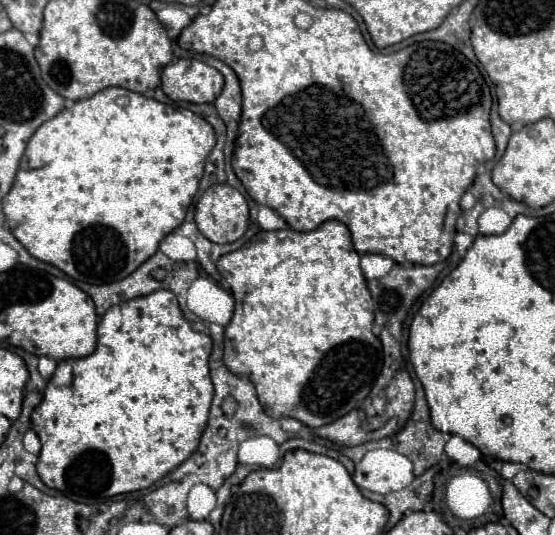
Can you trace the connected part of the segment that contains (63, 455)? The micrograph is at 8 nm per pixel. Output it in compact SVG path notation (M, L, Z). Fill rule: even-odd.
M159 289L153 291L147 297L137 297L131 301L125 301L117 307L111 307L97 329L97 349L95 353L83 357L83 359L69 359L69 361L61 361L57 365L55 375L51 377L51 381L47 383L43 401L39 403L39 407L33 411L31 415L31 423L35 433L41 439L41 453L39 453L39 461L37 461L37 471L41 481L47 487L59 489L59 491L77 491L81 495L89 493L89 499L101 499L101 497L115 497L121 493L131 493L131 491L139 491L139 489L147 489L153 483L157 483L163 475L167 475L169 471L173 471L177 465L181 465L199 445L199 439L207 427L207 419L209 419L209 407L211 407L211 399L213 399L213 383L211 383L211 375L209 375L209 355L211 355L211 339L203 333L195 333L189 323L183 319L181 309L177 305L177 299L171 291L167 289Z

